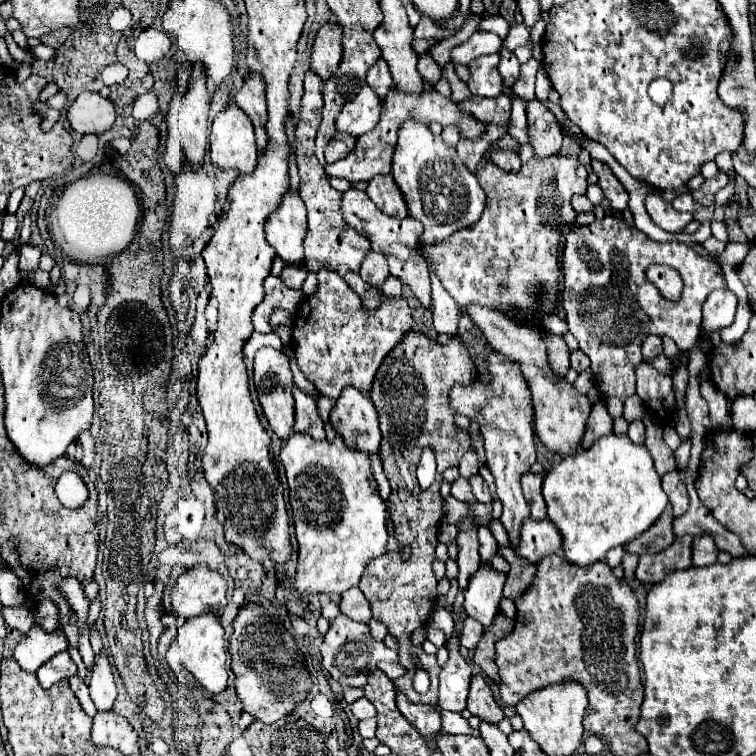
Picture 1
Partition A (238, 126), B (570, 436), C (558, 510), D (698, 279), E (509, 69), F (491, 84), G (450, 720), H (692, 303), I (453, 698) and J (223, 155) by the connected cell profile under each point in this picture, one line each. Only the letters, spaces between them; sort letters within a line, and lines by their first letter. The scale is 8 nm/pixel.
A J
B
C
D H
E
F
G
I

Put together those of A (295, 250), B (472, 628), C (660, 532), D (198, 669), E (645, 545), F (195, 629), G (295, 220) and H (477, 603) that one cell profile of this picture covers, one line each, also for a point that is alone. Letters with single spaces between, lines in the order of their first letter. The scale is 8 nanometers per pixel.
A G
B
C E
D F
H

